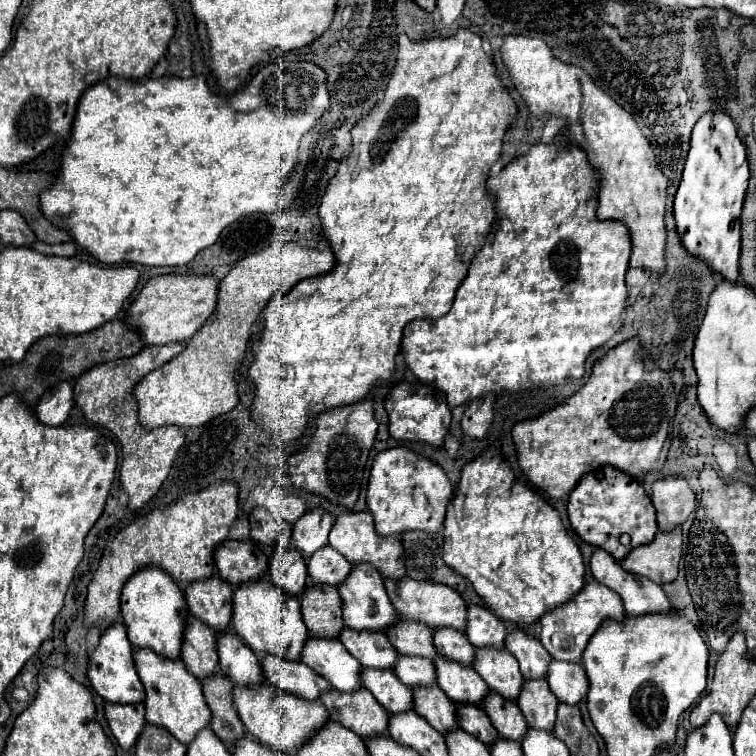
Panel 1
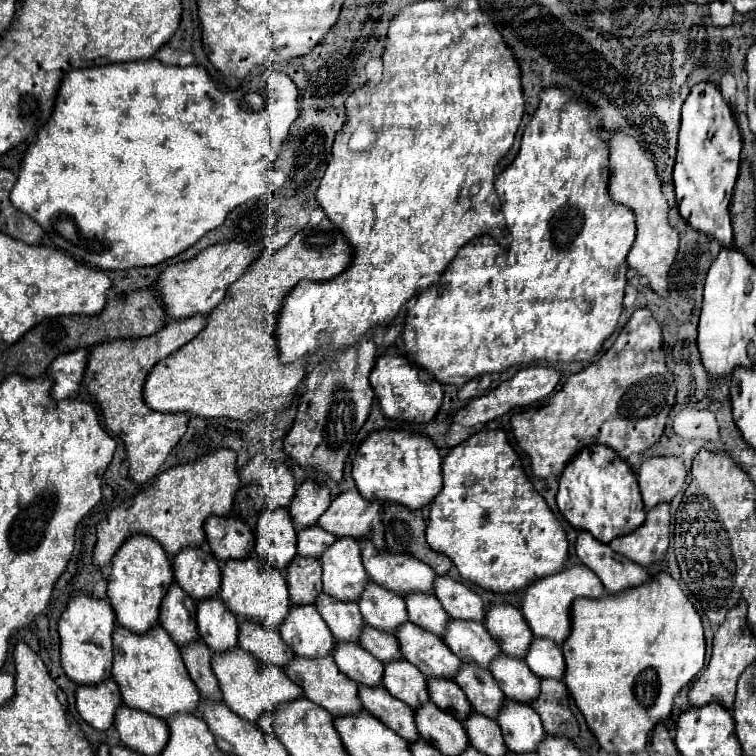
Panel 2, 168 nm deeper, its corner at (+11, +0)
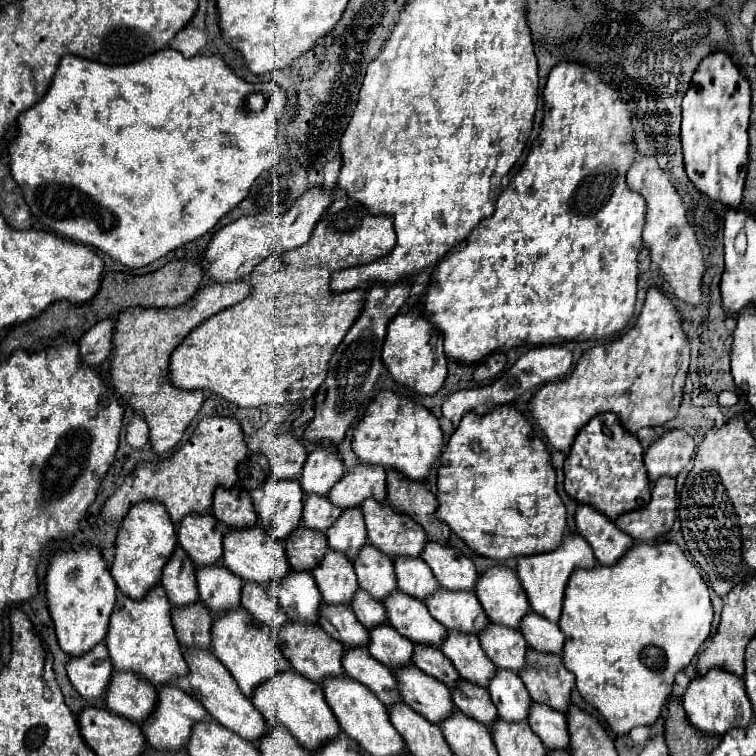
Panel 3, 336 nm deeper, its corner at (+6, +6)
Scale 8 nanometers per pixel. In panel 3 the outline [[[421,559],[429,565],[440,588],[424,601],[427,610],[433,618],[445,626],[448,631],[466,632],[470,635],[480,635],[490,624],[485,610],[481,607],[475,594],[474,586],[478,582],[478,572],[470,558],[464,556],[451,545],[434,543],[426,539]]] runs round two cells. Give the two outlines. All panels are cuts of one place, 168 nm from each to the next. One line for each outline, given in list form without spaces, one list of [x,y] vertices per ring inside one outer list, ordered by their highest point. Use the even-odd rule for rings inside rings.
[[[426,539],[421,559],[429,565],[440,587],[450,591],[474,591],[478,572],[470,558],[451,545]]]
[[[440,587],[424,604],[430,615],[448,631],[480,635],[490,624],[475,591],[450,591]]]

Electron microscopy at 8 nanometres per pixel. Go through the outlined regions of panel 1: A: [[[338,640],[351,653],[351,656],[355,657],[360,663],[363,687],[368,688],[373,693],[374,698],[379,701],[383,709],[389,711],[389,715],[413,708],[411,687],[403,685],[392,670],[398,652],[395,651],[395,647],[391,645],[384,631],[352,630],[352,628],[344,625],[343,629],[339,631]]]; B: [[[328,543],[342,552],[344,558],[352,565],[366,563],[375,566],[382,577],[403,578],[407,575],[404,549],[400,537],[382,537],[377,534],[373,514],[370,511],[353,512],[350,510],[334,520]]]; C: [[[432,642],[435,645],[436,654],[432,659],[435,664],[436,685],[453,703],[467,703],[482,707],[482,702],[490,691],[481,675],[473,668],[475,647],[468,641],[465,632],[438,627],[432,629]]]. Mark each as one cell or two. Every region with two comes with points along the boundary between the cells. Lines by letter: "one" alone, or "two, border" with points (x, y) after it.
A: two, border (362, 667), (370, 666), (391, 669)
B: one
C: two, border (436, 653), (441, 653), (463, 665), (471, 666)

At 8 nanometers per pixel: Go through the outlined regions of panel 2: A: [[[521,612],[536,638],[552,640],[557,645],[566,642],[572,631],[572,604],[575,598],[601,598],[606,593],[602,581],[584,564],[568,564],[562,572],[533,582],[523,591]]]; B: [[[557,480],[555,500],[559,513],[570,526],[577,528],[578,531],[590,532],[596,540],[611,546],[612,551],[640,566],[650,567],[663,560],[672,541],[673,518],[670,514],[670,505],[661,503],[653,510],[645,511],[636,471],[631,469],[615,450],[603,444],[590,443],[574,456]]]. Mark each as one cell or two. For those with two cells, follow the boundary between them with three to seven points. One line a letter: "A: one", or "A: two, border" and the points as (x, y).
A: one
B: two, border (647, 511), (645, 520), (636, 529), (615, 537), (608, 544)

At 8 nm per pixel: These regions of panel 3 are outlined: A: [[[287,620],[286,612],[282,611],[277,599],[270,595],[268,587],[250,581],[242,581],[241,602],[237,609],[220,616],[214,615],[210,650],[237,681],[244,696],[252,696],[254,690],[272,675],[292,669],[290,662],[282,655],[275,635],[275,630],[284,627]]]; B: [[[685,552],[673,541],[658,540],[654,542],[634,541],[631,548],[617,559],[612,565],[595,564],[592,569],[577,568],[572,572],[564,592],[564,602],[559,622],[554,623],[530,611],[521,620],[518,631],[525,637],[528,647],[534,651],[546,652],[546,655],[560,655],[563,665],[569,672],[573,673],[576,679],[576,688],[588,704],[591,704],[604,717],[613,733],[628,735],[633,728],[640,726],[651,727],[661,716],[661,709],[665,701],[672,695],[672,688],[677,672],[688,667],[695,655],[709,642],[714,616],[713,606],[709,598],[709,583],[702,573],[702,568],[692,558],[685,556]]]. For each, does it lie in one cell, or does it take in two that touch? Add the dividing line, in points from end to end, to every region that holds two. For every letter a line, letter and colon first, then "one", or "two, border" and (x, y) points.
A: two, border (240, 606), (259, 625), (269, 626), (274, 630)
B: two, border (555, 623), (564, 636), (560, 654)

